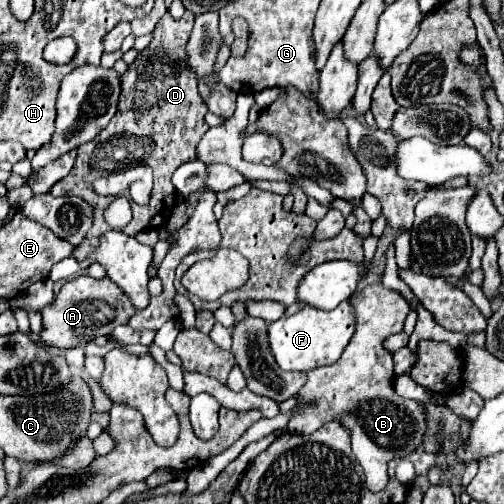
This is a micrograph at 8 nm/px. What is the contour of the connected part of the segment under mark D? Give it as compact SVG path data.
M186 12L180 20L174 20L170 14L164 14L164 18L158 22L158 28L154 30L152 44L146 50L142 50L136 62L128 68L128 72L122 74L122 96L114 120L94 140L90 140L90 144L82 144L78 148L78 160L72 172L58 184L54 184L54 188L50 190L58 196L80 196L94 208L92 230L86 234L86 238L74 252L74 258L78 262L82 262L98 246L98 236L108 230L108 224L102 214L104 208L112 202L112 198L94 194L90 184L96 178L108 176L112 172L122 172L130 166L152 164L152 212L146 212L146 224L142 226L154 228L158 220L160 224L164 224L168 220L170 210L176 206L176 190L170 178L180 164L196 160L194 148L210 128L204 122L206 106L202 104L194 76L190 76L190 72L182 68L182 60L186 60L184 46L190 36L192 24L192 12Z

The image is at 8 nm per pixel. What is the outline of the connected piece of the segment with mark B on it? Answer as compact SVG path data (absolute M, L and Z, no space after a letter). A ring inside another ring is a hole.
M384 284L360 286L350 298L350 304L354 304L356 312L356 330L338 362L308 372L308 382L296 394L300 412L290 418L288 432L312 434L326 422L338 420L352 436L352 452L364 468L368 488L380 492L388 482L388 462L404 458L420 446L426 430L426 416L418 402L396 394L392 386L392 354L382 346L384 338L402 332L410 306L398 292Z

